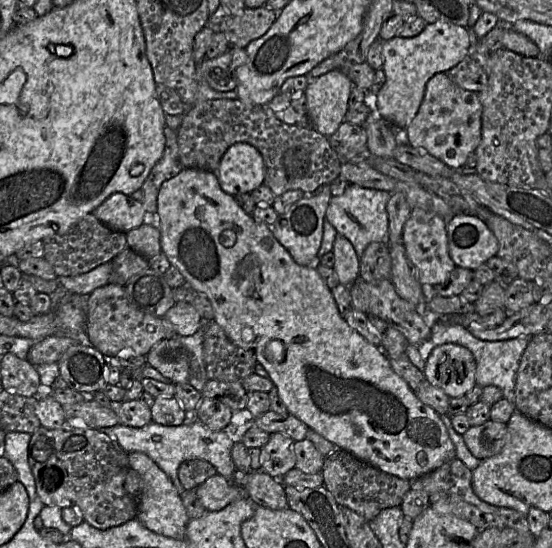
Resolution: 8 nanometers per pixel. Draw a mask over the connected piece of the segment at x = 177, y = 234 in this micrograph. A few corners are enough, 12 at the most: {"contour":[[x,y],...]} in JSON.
{"contour":[[215,172],[158,193],[162,252],[288,413],[403,479],[441,416]]}

